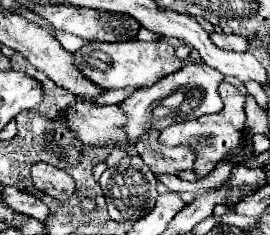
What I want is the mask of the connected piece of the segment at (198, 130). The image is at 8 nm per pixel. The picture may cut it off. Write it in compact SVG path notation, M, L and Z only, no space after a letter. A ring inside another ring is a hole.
M222 82L220 88L220 98L224 102L224 108L218 112L218 114L208 114L208 116L200 116L200 118L194 118L194 120L182 120L182 122L176 122L176 124L170 124L168 128L164 128L160 132L160 140L166 144L166 146L178 146L178 144L190 144L194 146L196 150L196 166L194 166L194 172L198 176L206 176L214 170L216 162L230 150L234 148L242 138L244 138L244 120L246 120L246 112L244 112L244 96L228 82Z

